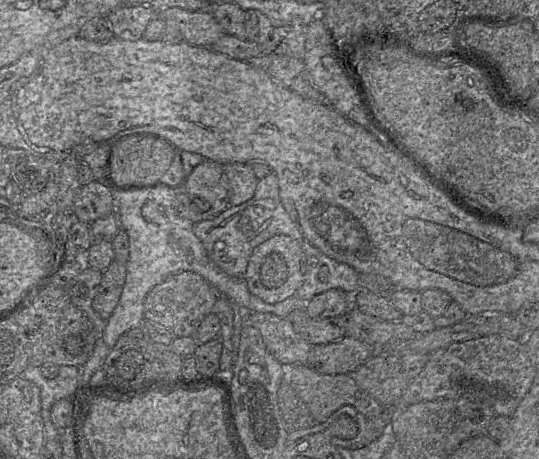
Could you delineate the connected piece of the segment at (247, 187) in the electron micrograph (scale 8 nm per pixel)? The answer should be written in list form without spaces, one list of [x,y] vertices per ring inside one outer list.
[[[247,163],[225,166],[225,177],[231,205],[240,205],[254,196],[259,179]]]

